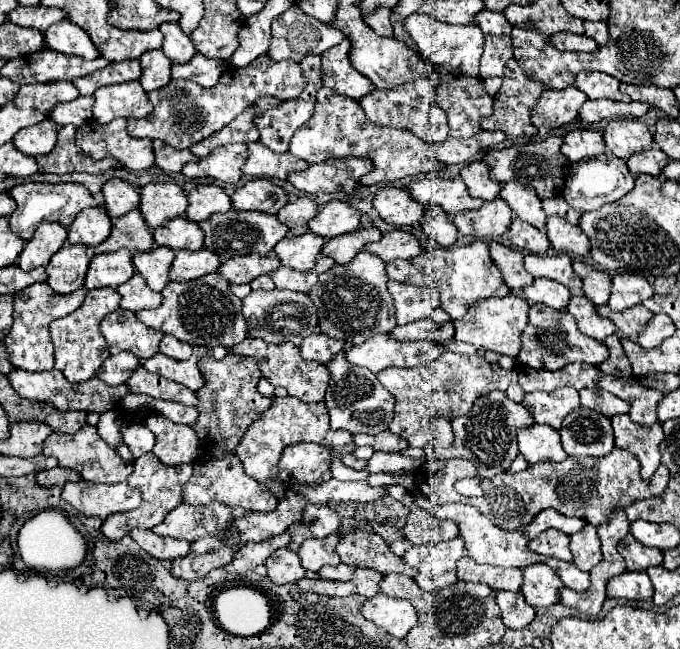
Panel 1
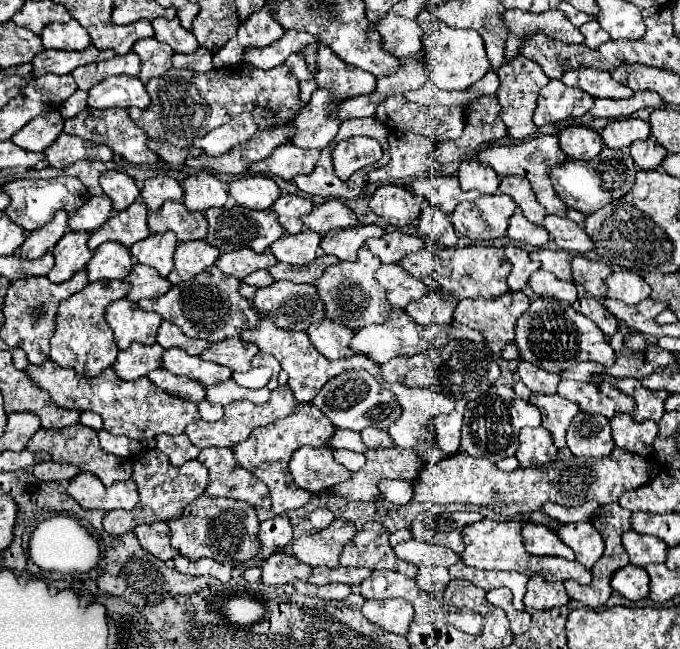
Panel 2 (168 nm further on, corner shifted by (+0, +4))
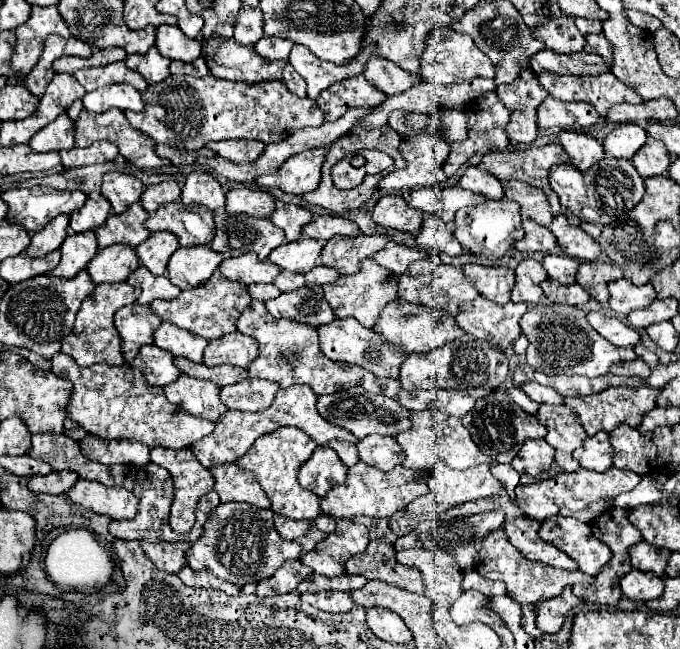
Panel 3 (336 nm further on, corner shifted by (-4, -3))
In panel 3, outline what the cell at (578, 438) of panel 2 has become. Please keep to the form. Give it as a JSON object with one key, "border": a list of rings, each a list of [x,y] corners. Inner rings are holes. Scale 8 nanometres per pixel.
{"border":[[[598,432],[596,436],[590,436],[574,452],[574,458],[586,470],[606,472],[612,466],[612,444],[608,440],[608,434],[606,432]]]}

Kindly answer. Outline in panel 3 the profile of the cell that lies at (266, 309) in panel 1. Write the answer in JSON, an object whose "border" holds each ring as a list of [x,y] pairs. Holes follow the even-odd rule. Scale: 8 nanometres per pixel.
{"border":[[[308,284],[292,292],[284,292],[274,300],[266,302],[268,312],[274,318],[288,318],[296,322],[306,322],[308,326],[320,326],[334,320],[334,312],[328,306],[322,286]]]}

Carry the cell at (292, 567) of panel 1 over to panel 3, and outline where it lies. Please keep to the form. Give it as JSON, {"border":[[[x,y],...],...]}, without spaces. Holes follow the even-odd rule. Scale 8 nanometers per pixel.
{"border":[[[286,560],[286,564],[282,564],[282,568],[278,568],[278,572],[274,572],[274,576],[270,580],[262,580],[258,584],[258,596],[276,596],[276,594],[286,594],[286,592],[294,592],[296,586],[310,576],[312,570],[306,568],[300,560]]]}

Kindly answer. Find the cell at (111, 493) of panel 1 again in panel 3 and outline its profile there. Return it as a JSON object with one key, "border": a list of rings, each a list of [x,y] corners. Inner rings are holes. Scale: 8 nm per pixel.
{"border":[[[78,480],[68,498],[96,514],[104,514],[112,520],[132,520],[138,512],[138,498],[124,488],[108,488],[100,482]]]}

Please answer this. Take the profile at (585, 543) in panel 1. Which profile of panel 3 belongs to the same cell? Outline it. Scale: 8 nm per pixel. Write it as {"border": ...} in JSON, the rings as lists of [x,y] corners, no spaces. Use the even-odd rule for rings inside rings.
{"border":[[[552,516],[544,520],[540,538],[566,552],[580,564],[580,570],[588,572],[590,576],[596,576],[612,556],[610,548],[592,536],[590,526],[576,518]]]}

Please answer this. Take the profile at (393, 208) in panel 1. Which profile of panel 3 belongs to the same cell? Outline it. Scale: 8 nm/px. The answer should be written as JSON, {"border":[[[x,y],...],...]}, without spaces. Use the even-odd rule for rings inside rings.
{"border":[[[382,196],[372,210],[372,220],[378,226],[410,234],[418,234],[422,230],[422,212],[412,210],[402,196]]]}

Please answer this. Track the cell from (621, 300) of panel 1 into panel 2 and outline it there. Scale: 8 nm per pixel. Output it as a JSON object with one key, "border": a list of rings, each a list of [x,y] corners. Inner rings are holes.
{"border":[[[632,271],[612,273],[610,277],[606,277],[606,285],[610,299],[620,299],[628,305],[640,303],[650,297],[650,285],[638,273]]]}

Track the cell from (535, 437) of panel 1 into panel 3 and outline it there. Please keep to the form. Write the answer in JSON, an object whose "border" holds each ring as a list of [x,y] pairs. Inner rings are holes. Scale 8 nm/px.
{"border":[[[526,440],[518,452],[518,456],[512,460],[512,468],[518,474],[526,476],[542,476],[548,472],[548,468],[554,462],[554,448],[544,440]]]}

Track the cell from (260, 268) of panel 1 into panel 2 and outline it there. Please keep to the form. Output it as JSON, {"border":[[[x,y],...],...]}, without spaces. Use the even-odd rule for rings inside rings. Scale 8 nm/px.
{"border":[[[248,247],[244,249],[238,249],[238,251],[230,251],[230,253],[224,253],[222,257],[218,257],[216,265],[218,269],[224,273],[224,275],[234,275],[238,279],[244,279],[248,277],[250,273],[258,271],[258,269],[268,269],[272,265],[276,265],[276,257],[270,253],[270,251],[264,251],[264,253],[256,253]]]}

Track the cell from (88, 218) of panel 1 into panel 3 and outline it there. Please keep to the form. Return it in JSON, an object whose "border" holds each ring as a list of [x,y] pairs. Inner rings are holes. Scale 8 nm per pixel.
{"border":[[[98,196],[98,200],[86,200],[82,208],[74,210],[70,214],[70,228],[74,232],[88,232],[98,228],[110,214],[110,202],[104,196]]]}

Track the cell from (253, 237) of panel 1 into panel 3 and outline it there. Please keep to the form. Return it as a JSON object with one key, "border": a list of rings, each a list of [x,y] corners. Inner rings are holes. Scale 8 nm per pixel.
{"border":[[[216,212],[216,238],[210,248],[226,258],[256,252],[260,260],[284,242],[282,230],[274,228],[268,218],[250,218],[246,214]]]}

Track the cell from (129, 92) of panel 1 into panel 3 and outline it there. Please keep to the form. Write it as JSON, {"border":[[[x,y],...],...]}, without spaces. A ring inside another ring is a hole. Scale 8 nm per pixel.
{"border":[[[114,84],[106,88],[98,88],[82,98],[84,108],[88,112],[106,112],[108,108],[120,108],[120,110],[134,110],[142,112],[144,102],[140,98],[140,92],[136,88]]]}

